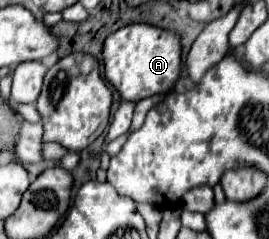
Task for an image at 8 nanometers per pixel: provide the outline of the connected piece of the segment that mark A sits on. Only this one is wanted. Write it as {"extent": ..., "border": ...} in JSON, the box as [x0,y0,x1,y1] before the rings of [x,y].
{"extent":[104,24,182,102],"border":[[[130,24],[104,42],[104,76],[120,92],[122,100],[140,102],[144,98],[172,92],[182,66],[182,44],[176,32],[150,24]]]}

